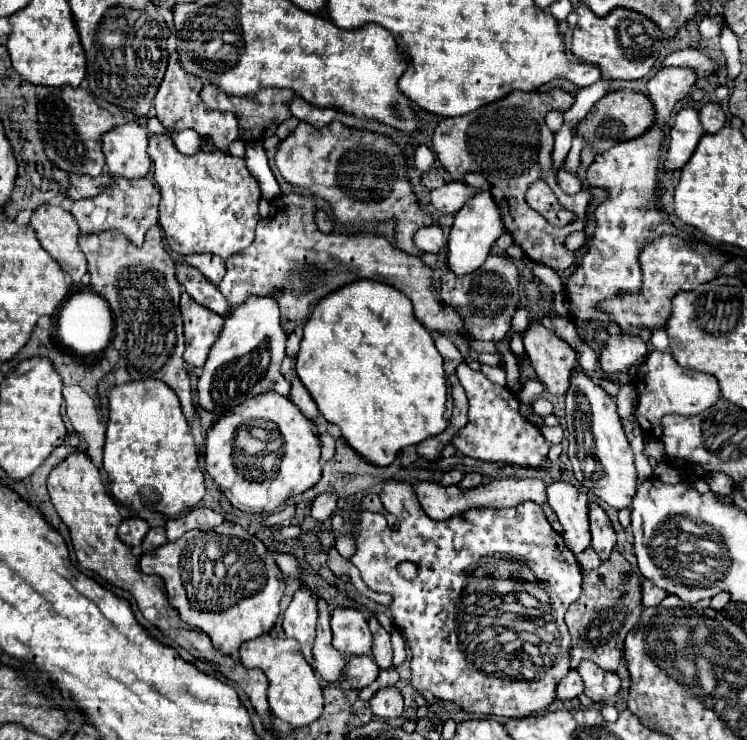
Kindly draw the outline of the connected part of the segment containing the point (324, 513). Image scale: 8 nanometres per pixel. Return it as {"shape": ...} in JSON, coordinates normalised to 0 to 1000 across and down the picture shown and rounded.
{"shape":[[[430,668],[416,681],[416,700],[422,705],[435,705],[435,703],[443,700],[448,684],[451,684],[451,670],[446,670],[446,668]]]}

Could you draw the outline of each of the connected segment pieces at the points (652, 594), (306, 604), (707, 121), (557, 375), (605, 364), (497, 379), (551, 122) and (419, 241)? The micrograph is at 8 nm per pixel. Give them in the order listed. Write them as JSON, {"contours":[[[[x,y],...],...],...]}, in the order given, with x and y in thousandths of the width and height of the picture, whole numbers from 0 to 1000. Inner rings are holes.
{"contours":[[[[861,784],[858,795],[861,795],[861,819],[880,819],[893,805],[893,800],[880,795],[871,784]]],[[[403,795],[387,822],[379,830],[379,851],[384,862],[395,862],[403,870],[406,886],[416,895],[416,873],[422,865],[422,841],[424,841],[424,827],[422,827],[422,800]]],[[[946,138],[944,143],[938,143],[936,157],[938,157],[938,168],[941,168],[944,178],[949,178],[949,181],[963,178],[973,162],[965,141],[960,141],[960,138]]],[[[719,432],[705,441],[700,465],[722,514],[740,535],[754,535],[762,524],[764,500],[772,492],[772,478],[767,470]]],[[[839,451],[815,454],[805,478],[802,492],[813,511],[826,514],[831,519],[842,519],[839,497],[855,495],[866,481],[866,465],[858,457],[845,457]]],[[[644,495],[644,503],[663,519],[679,519],[676,516],[676,500],[673,497],[657,497],[657,495]]],[[[735,151],[735,154],[730,157],[730,165],[732,165],[732,170],[746,181],[748,173],[754,170],[754,165],[756,165],[756,151]]],[[[577,305],[577,308],[564,308],[556,316],[556,332],[566,341],[580,341],[588,343],[598,332],[598,319],[593,316],[590,305]]]]}

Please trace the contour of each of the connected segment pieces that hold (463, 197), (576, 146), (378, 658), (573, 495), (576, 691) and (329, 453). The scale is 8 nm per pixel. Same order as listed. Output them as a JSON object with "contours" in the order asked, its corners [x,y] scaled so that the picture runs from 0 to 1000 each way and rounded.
{"contours":[[[[604,245],[590,254],[577,257],[577,276],[590,286],[609,289],[628,270],[628,265],[633,265],[633,259],[636,254],[620,245]]],[[[768,185],[766,189],[766,197],[764,201],[756,215],[755,227],[764,232],[771,235],[772,228],[776,224],[776,209],[778,203],[780,200],[780,191],[775,185]]],[[[499,832],[494,838],[494,849],[499,854],[499,889],[510,903],[526,900],[526,873],[523,873],[523,857],[507,843],[507,838]]],[[[740,651],[732,657],[732,681],[754,711],[754,730],[767,749],[780,746],[791,735],[786,703],[786,668],[762,651]]],[[[762,905],[762,911],[746,924],[746,946],[772,943],[778,935],[780,935],[780,919],[770,905]]],[[[430,586],[430,603],[432,603],[432,624],[440,624],[448,616],[448,592],[443,586]]]]}

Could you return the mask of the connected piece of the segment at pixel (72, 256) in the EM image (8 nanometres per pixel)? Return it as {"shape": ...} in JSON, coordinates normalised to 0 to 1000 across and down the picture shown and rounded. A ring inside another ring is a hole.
{"shape":[[[58,276],[44,286],[41,308],[47,311],[55,332],[79,354],[98,381],[108,381],[108,373],[116,368],[116,354],[103,330],[106,308],[95,286],[82,278]]]}

